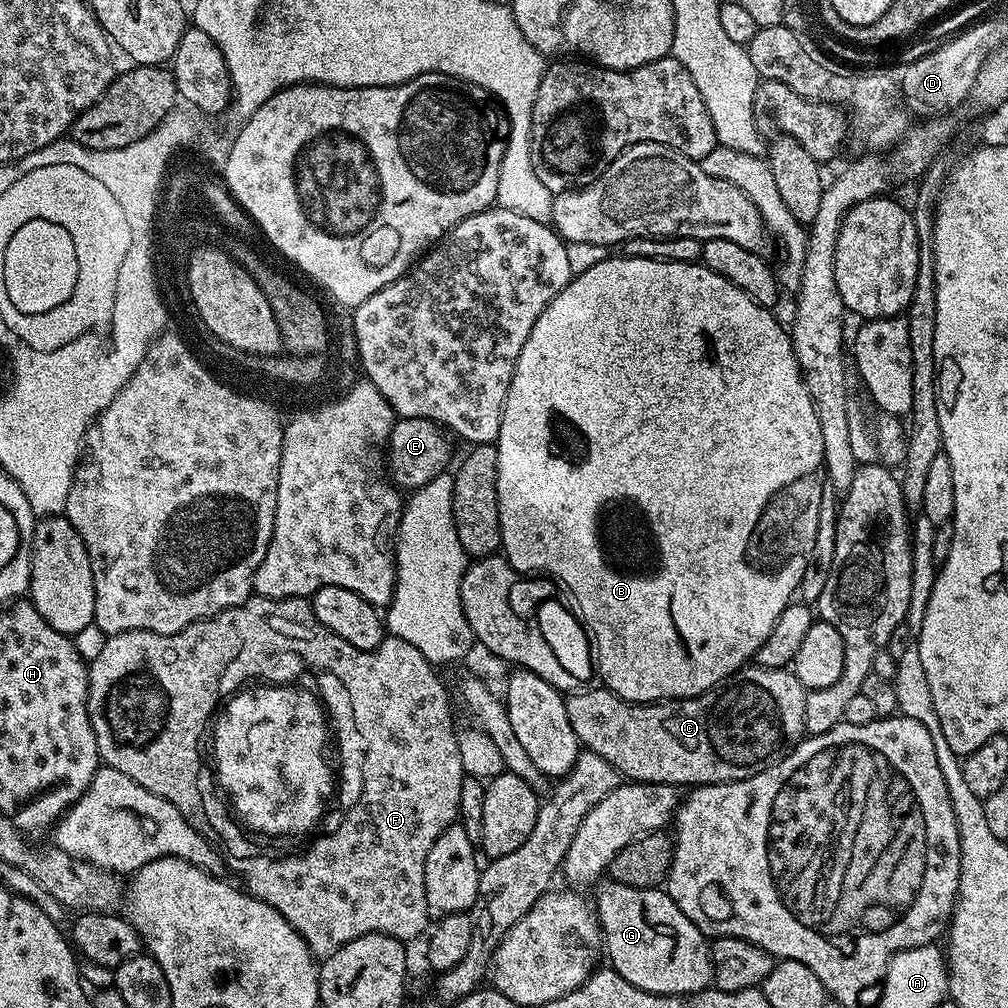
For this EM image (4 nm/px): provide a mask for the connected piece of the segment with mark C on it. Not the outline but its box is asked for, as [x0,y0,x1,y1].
[565,666,806,786]

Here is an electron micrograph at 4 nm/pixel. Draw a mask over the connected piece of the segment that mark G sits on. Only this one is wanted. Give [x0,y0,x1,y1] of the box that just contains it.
[594,882,713,996]

